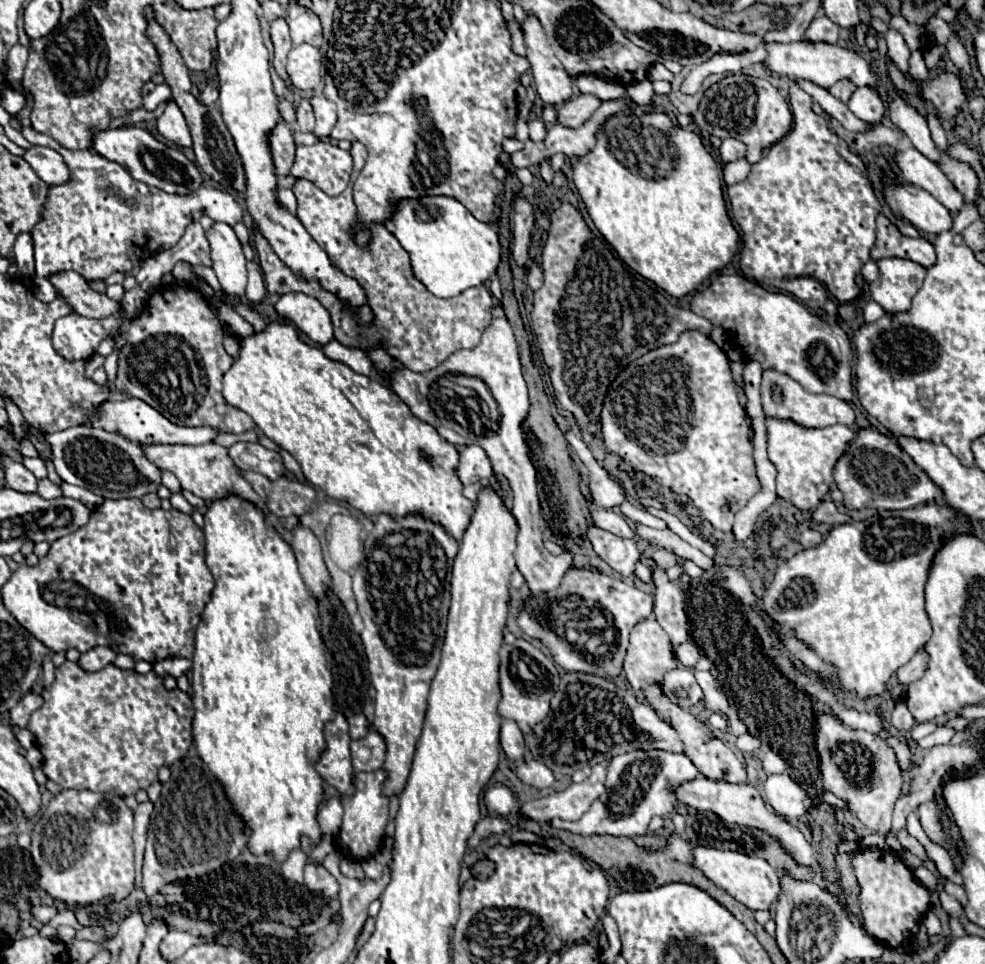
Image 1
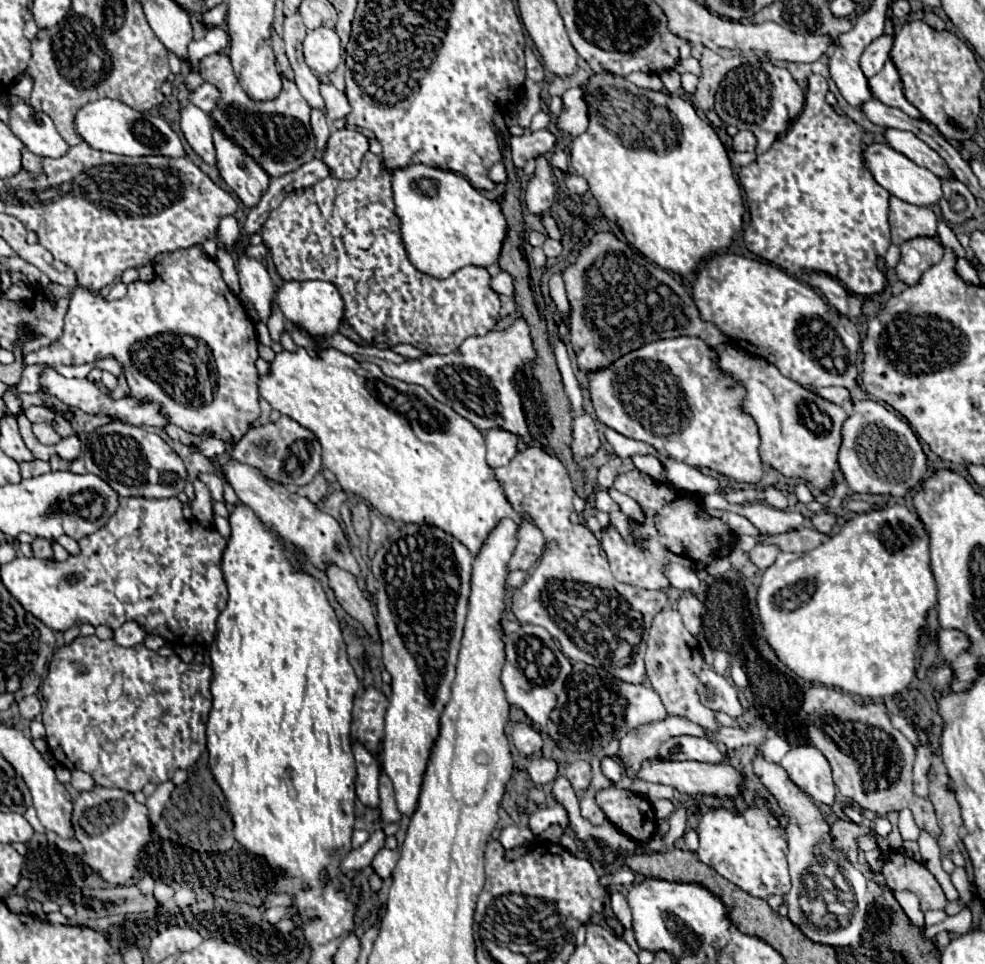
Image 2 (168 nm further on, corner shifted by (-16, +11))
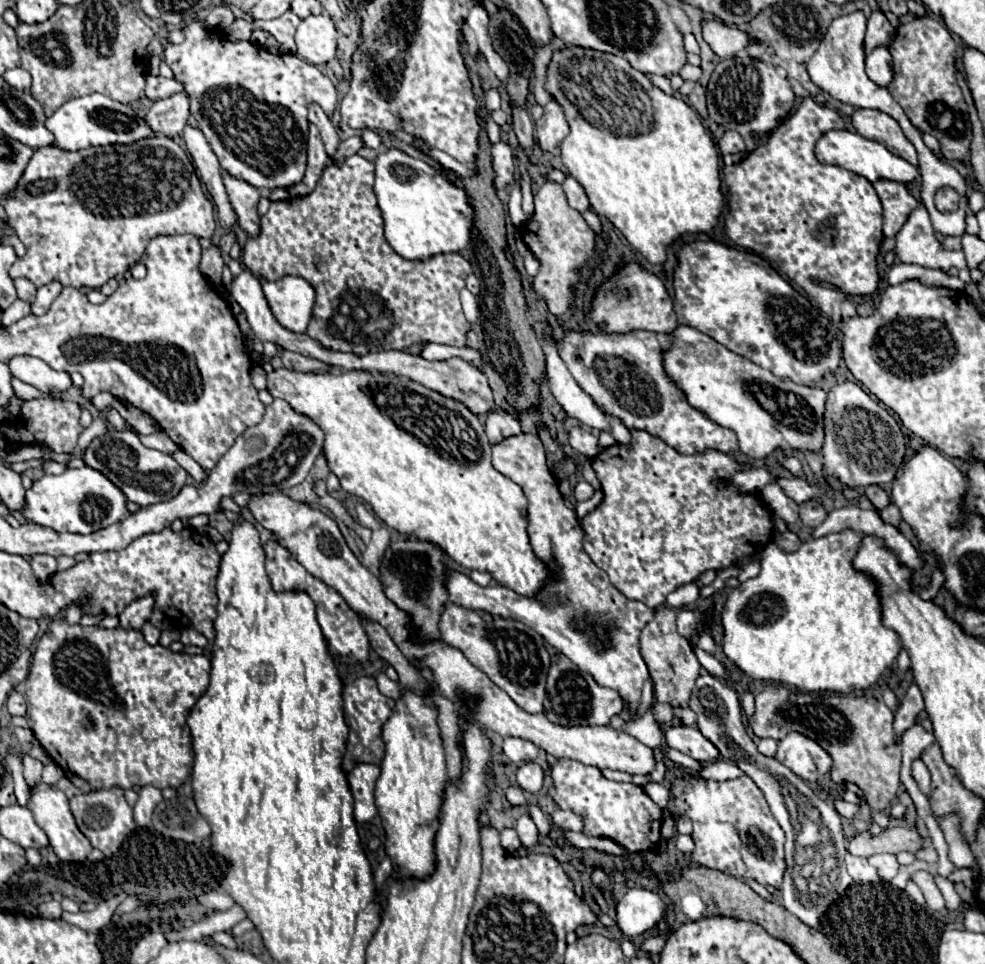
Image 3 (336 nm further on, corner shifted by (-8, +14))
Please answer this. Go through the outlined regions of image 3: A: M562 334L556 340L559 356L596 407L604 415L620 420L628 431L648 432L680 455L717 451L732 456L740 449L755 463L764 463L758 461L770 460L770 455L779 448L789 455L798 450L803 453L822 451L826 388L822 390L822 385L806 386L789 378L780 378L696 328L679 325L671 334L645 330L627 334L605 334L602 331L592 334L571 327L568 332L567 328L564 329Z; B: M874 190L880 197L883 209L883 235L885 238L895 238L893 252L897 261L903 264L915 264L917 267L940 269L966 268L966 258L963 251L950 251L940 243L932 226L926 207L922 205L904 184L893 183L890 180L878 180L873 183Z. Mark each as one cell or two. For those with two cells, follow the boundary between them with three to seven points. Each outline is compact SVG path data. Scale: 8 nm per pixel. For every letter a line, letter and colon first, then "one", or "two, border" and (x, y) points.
A: two, border (670, 334), (673, 342), (662, 354), (663, 368), (689, 403), (735, 433), (739, 448)
B: two, border (919, 202), (895, 234), (895, 237)

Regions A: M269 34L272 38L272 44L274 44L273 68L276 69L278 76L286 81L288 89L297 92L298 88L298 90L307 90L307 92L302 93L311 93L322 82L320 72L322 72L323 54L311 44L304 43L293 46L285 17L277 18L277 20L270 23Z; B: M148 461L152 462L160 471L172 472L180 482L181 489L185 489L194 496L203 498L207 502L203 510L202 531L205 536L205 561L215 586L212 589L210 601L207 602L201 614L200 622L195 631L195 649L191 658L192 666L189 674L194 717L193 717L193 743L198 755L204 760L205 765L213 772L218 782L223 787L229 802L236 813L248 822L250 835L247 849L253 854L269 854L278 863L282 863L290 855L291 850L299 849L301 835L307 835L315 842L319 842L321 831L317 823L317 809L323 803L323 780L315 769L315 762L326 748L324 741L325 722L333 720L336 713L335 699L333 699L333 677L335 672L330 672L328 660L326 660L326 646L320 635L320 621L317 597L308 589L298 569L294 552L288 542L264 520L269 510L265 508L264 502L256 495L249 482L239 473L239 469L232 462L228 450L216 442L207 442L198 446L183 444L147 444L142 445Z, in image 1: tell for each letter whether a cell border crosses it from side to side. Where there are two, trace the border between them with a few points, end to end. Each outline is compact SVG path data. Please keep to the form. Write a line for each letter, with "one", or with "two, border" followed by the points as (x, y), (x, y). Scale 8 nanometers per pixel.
A: two, border (293, 47), (287, 53), (285, 64), (288, 80), (293, 89)
B: two, border (207, 502), (212, 499), (218, 499), (228, 493), (235, 493), (251, 501), (264, 515)

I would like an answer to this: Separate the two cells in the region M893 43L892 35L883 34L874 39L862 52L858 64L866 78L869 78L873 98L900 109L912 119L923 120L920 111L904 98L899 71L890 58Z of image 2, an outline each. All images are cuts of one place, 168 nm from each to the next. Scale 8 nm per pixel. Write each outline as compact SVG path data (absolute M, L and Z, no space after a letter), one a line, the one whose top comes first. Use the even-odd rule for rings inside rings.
M883 34L874 39L866 49L862 52L862 56L858 62L866 78L871 78L879 73L884 63L890 58L890 51L894 43L892 35Z
M889 58L880 72L868 80L873 98L879 99L884 105L900 109L912 119L923 120L920 111L904 98L900 79L899 71L897 71L891 58Z

